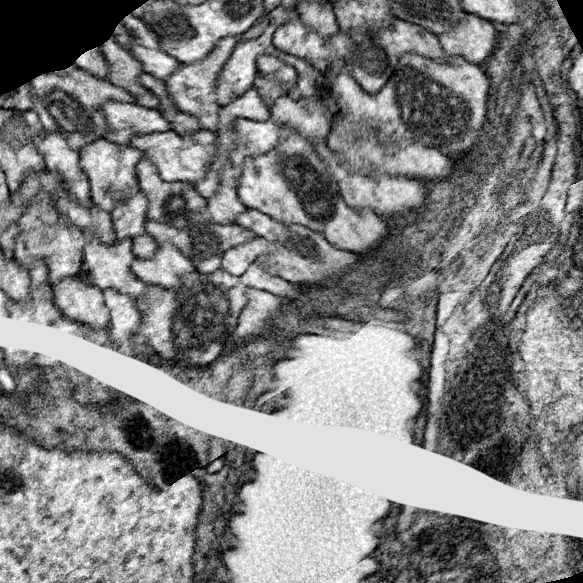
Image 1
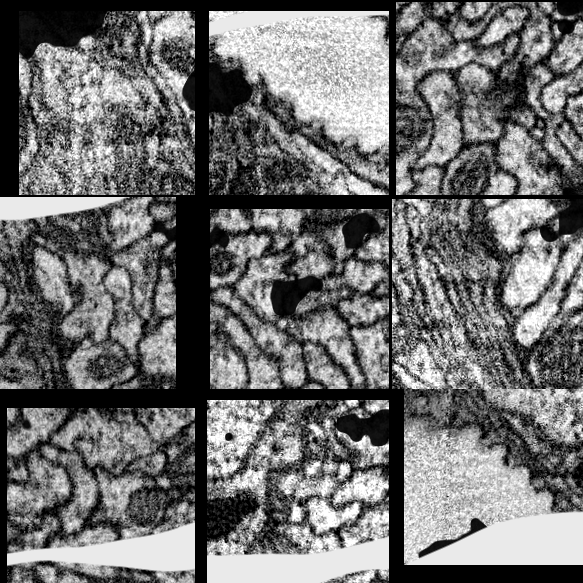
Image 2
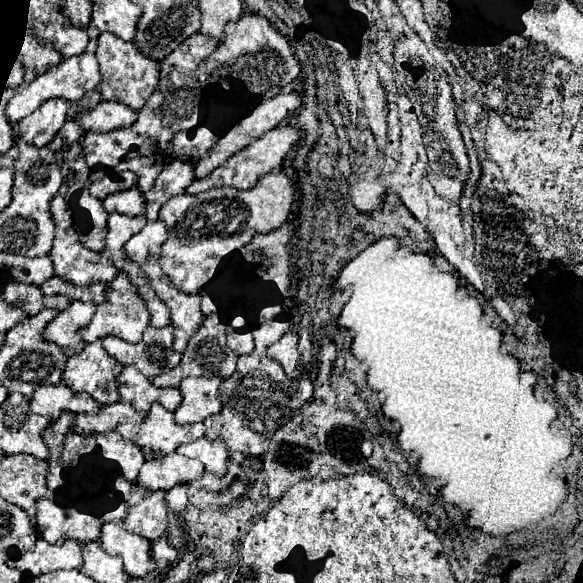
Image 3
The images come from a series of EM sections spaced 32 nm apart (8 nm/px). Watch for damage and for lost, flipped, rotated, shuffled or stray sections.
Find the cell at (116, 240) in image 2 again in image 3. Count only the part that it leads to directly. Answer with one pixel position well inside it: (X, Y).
(201, 397)

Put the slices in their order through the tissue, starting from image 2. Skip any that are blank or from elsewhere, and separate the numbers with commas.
2, 1, 3

